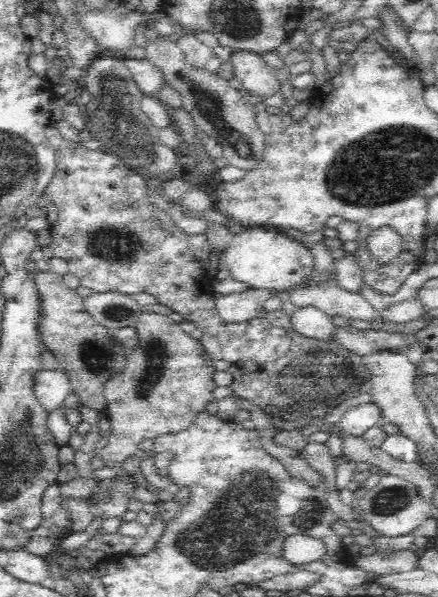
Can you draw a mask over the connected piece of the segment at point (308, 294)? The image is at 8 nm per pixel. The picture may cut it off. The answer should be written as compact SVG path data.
M313 280L312 285L290 291L290 295L291 302L298 307L314 306L330 320L341 317L346 320L365 321L371 324L386 325L389 322L382 316L382 312L372 307L370 300L364 297L364 294L352 293L340 286L323 285L317 283L317 280Z

